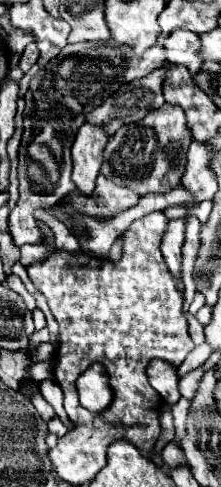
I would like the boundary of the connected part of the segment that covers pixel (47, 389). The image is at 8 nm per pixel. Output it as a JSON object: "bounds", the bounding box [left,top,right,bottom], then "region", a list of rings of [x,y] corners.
{"bounds":[38,377,73,429],"region":[[[50,377],[38,384],[38,391],[41,391],[41,395],[55,407],[55,413],[59,415],[59,419],[69,427],[73,429],[73,423],[69,421],[65,409],[63,409],[63,393],[61,393],[61,387],[56,383],[56,381]]]}

